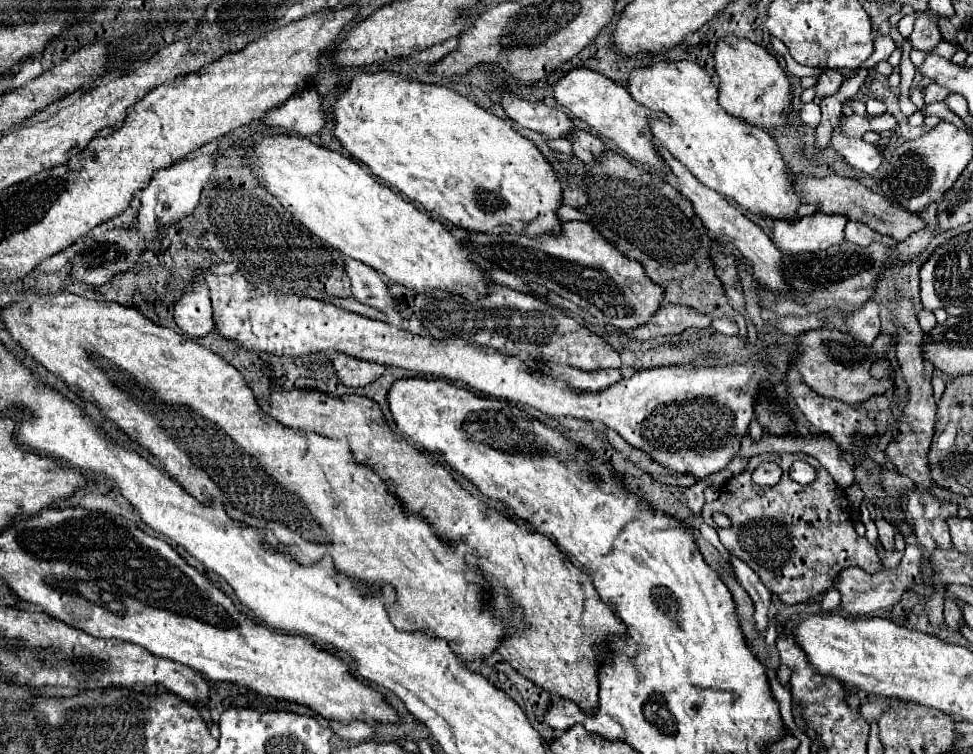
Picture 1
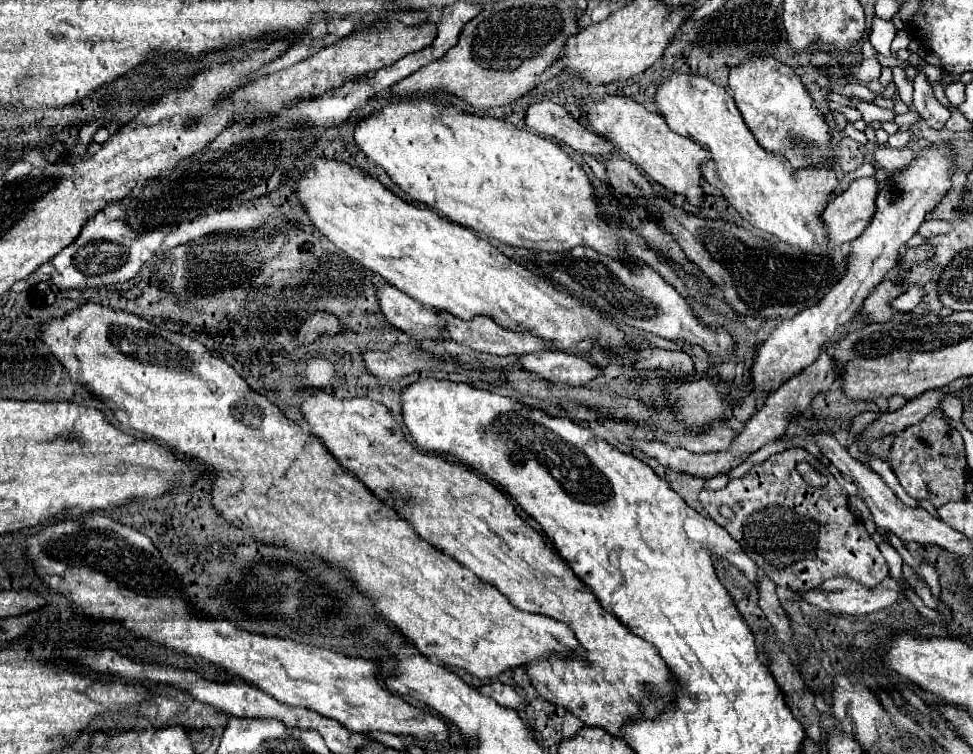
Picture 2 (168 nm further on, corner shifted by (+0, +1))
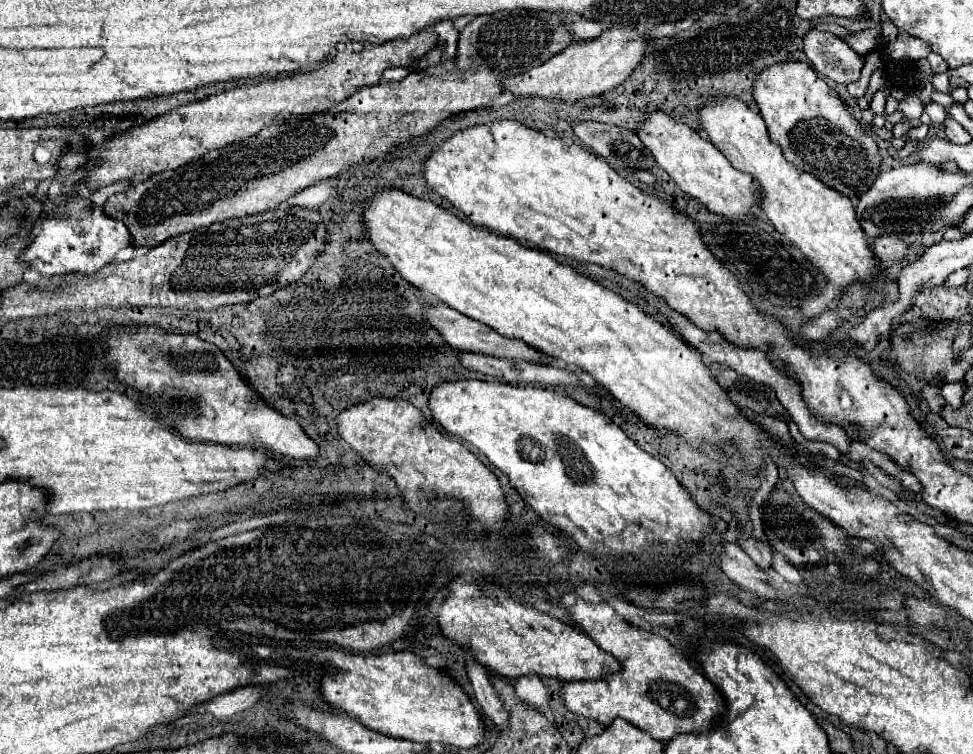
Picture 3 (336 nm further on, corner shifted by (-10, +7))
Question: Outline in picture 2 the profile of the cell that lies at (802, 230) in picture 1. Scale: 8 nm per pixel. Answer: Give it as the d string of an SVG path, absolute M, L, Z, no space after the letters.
M858 178L828 204L822 220L834 246L852 242L866 230L876 212L878 190L876 178Z

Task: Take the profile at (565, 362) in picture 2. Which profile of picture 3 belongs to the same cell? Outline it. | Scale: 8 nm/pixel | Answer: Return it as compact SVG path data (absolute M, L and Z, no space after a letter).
M428 304L424 306L424 320L440 332L440 336L444 338L444 342L456 350L462 350L462 352L476 352L476 354L486 354L486 356L498 356L498 358L508 358L508 360L526 360L526 362L534 362L534 360L540 360L540 364L546 364L548 358L524 344L524 340L518 340L518 338L506 338L506 336L500 336L496 330L492 330L490 326L482 324L482 322L476 322L460 312L456 312L454 308L446 306L446 304Z

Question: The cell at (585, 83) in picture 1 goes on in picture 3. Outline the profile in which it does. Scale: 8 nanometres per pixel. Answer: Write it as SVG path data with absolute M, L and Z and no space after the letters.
M654 110L646 114L646 118L640 124L636 124L636 134L652 154L656 164L670 174L670 178L680 186L680 190L696 198L710 212L728 218L752 214L752 208L758 204L756 190L760 190L760 186L756 186L756 180L750 174L744 174L730 166L722 152L716 146L712 146L712 142L702 138L696 130L688 128L682 122L676 122L666 112Z

